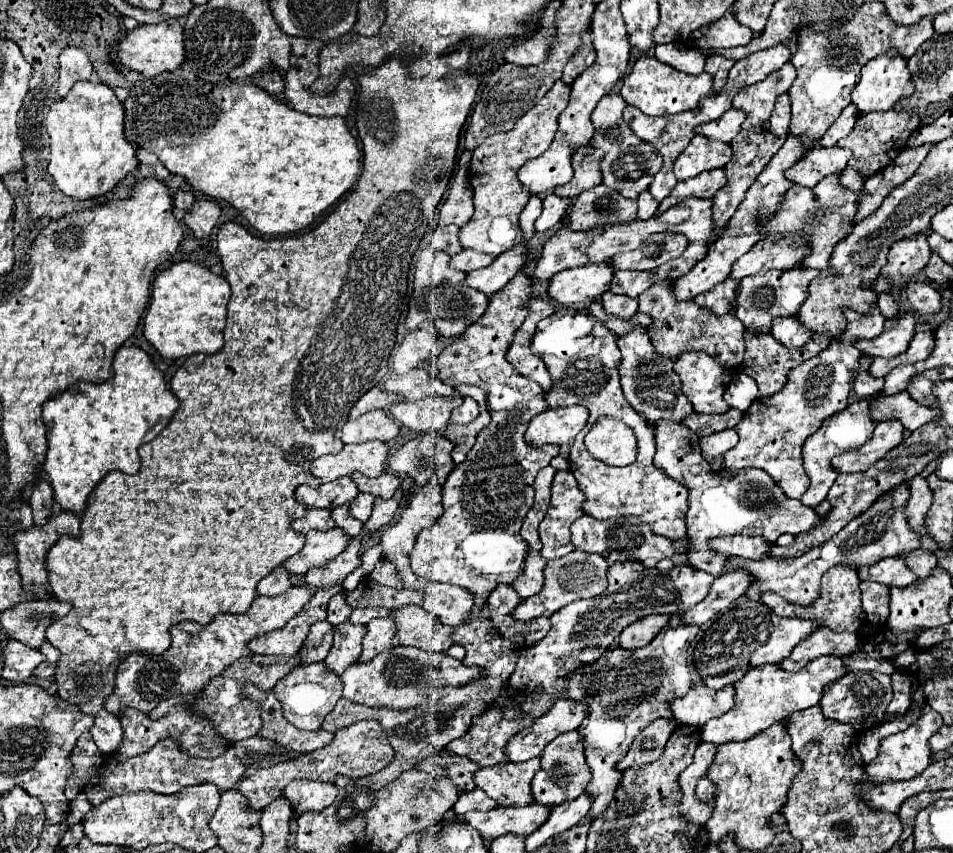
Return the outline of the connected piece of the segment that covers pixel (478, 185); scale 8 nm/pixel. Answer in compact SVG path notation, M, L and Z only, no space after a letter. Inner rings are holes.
M557 80L553 88L535 104L509 132L497 132L489 136L481 146L473 150L469 164L469 184L473 188L473 218L459 230L459 240L463 248L485 252L485 254L503 254L505 250L527 244L523 230L519 228L519 214L529 200L529 190L519 182L517 170L531 158L541 156L557 132L557 116L569 102L569 86Z

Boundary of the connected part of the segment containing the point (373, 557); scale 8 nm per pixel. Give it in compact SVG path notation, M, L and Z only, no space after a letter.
M377 544L377 546L373 546L373 548L369 548L363 556L363 564L343 582L345 586L357 586L359 584L359 580L361 578L365 578L365 576L369 576L369 572L375 568L375 564L381 560L381 546Z

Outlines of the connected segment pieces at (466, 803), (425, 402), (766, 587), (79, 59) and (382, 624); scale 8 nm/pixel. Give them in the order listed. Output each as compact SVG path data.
M475 788L471 792L461 792L453 810L455 810L457 816L461 816L461 814L471 812L471 810L483 810L485 812L485 810L491 810L495 806L497 806L497 802L493 798L489 798L483 790Z
M429 396L419 402L399 402L389 408L389 412L397 424L409 428L411 432L427 434L443 430L451 420L453 408L461 402L461 396Z
M901 484L897 490L889 492L889 496L873 502L871 508L865 510L861 516L855 516L845 528L841 528L841 532L837 532L825 544L813 546L811 550L803 552L801 556L793 556L793 558L749 560L749 558L739 558L739 556L729 556L725 562L725 572L735 572L735 570L745 568L753 576L753 586L749 584L749 590L745 592L745 596L749 600L757 602L757 600L761 600L761 596L765 592L773 592L793 604L807 606L817 598L817 592L821 592L821 588L819 588L821 576L829 568L833 568L837 564L845 564L845 566L853 566L853 568L871 566L883 558L897 556L901 552L911 552L911 550L919 548L919 536L915 532L909 532L909 526L903 516L907 498L909 498L907 484Z
M65 48L59 56L59 96L63 98L77 80L87 80L91 76L91 62L81 48Z
M393 616L371 620L367 624L367 634L363 638L363 654L359 656L359 662L361 664L367 664L379 652L385 652L387 648L391 648L393 646L393 636L395 636Z

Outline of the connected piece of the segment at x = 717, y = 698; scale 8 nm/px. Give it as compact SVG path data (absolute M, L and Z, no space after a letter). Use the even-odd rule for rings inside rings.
M693 686L683 698L671 702L671 710L681 724L701 728L707 720L723 716L733 708L735 686L725 686L721 690L711 690L707 686Z

